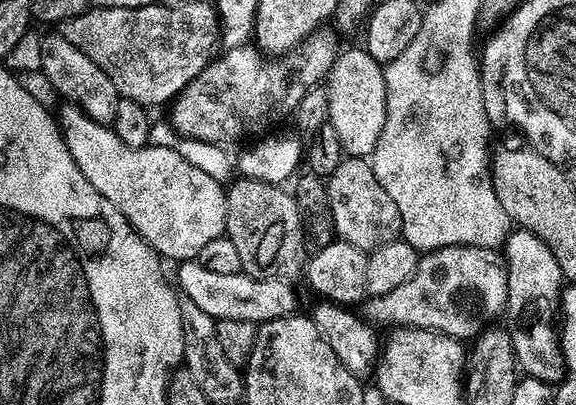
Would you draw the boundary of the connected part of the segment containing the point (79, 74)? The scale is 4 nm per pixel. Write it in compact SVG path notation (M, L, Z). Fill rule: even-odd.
M48 31L48 34L40 41L40 65L39 72L50 79L52 86L56 88L57 94L65 102L77 105L78 108L90 119L111 123L114 119L114 110L120 102L120 92L114 87L110 75L90 59L90 55L82 55L70 39L63 37L58 31Z

